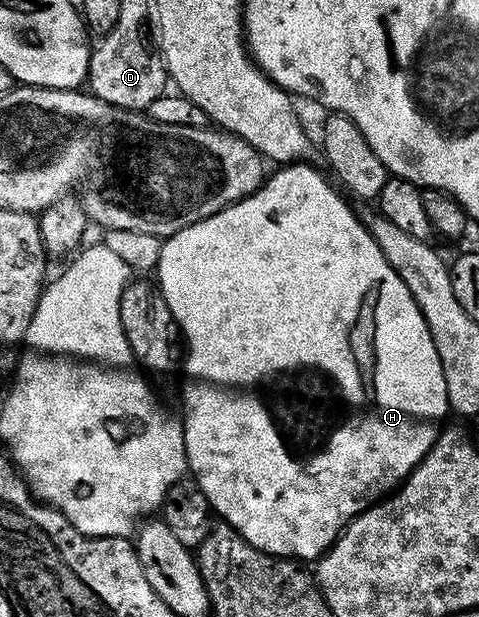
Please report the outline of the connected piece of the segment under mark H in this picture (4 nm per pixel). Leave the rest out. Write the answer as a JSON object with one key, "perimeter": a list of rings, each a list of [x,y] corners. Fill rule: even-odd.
{"perimeter":[[[303,161],[279,166],[275,170],[278,172],[271,179],[269,176],[262,186],[257,191],[253,191],[247,199],[240,199],[238,202],[233,203],[231,207],[225,207],[223,211],[216,212],[212,217],[196,221],[184,229],[180,229],[175,235],[169,236],[161,244],[156,268],[156,279],[162,288],[162,296],[168,301],[168,309],[173,313],[174,322],[180,328],[184,347],[186,343],[187,349],[190,350],[186,355],[186,359],[184,355],[186,384],[182,387],[182,416],[180,416],[182,436],[186,446],[186,466],[189,474],[200,485],[200,489],[204,489],[204,497],[208,497],[210,509],[215,516],[232,529],[236,529],[236,533],[240,533],[240,537],[244,537],[244,541],[248,541],[253,547],[269,555],[280,555],[284,559],[293,559],[295,561],[307,561],[306,559],[317,561],[321,559],[328,548],[338,540],[338,534],[361,511],[374,506],[383,497],[389,496],[399,484],[405,481],[422,464],[422,458],[428,453],[428,449],[432,449],[440,430],[440,424],[443,422],[441,419],[448,415],[444,369],[440,365],[440,353],[436,353],[432,333],[428,329],[428,325],[424,321],[412,293],[408,293],[408,285],[404,285],[404,281],[400,281],[396,269],[392,269],[392,265],[388,265],[388,257],[384,257],[384,253],[380,253],[380,245],[376,245],[369,226],[363,220],[361,223],[358,220],[357,213],[342,200],[343,192],[329,178],[326,180],[316,168],[309,167],[308,164],[309,162]]]}

